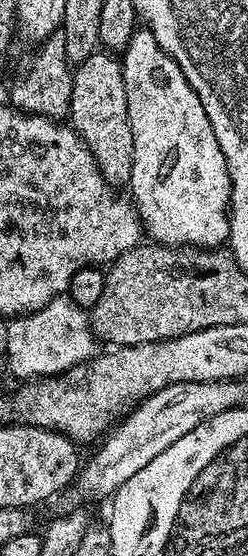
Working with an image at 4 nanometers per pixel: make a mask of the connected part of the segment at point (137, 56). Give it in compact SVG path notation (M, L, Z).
M137 27L122 50L122 79L126 83L130 131L134 135L130 197L136 206L136 214L140 216L143 232L147 236L149 233L152 236L149 238L158 245L202 249L223 246L230 231L228 214L232 180L226 167L226 155L222 155L222 147L218 147L218 138L214 135L214 127L210 127L202 99L198 99L186 75L182 75L182 67L178 67L178 63L174 63L174 59L166 55L162 47L158 47L158 39L154 39L147 27Z

